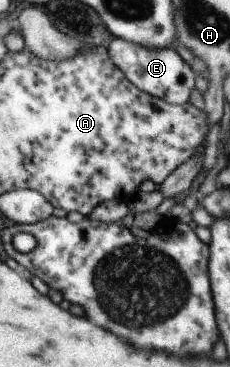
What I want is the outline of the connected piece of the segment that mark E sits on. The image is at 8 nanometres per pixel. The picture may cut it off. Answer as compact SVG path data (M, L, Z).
M116 37L107 48L117 67L120 67L121 71L124 71L125 75L144 92L166 99L172 104L186 104L191 99L197 75L191 64L189 65L179 55L176 45L166 48L149 48Z

